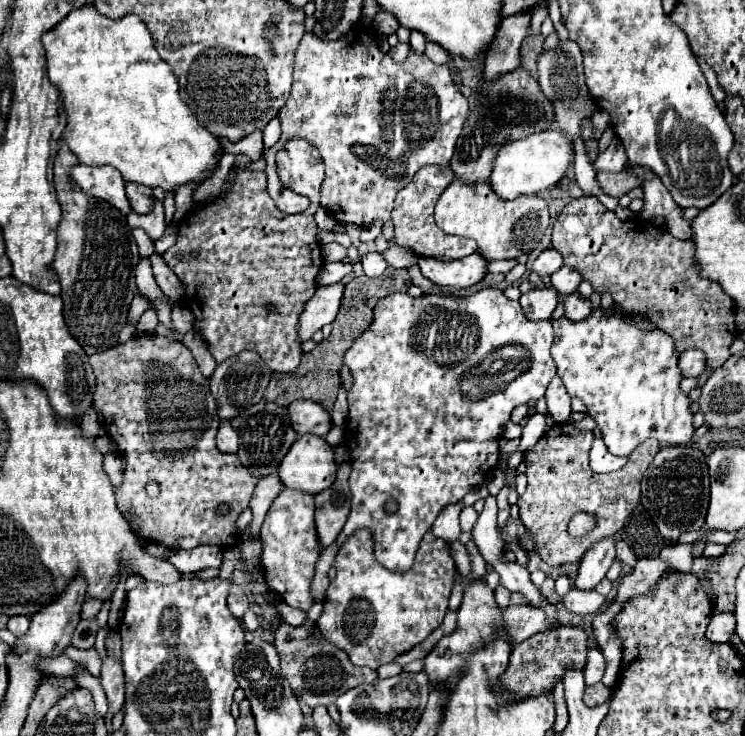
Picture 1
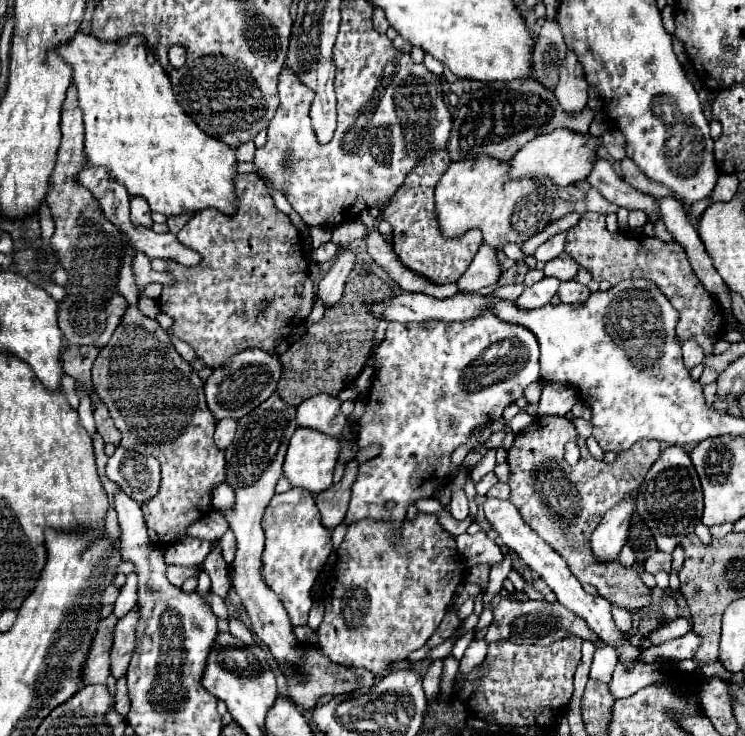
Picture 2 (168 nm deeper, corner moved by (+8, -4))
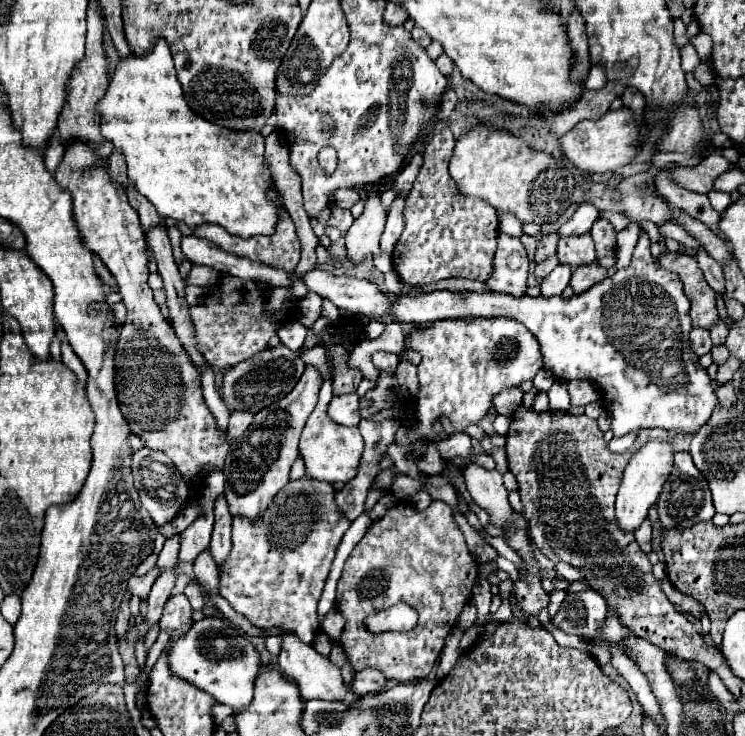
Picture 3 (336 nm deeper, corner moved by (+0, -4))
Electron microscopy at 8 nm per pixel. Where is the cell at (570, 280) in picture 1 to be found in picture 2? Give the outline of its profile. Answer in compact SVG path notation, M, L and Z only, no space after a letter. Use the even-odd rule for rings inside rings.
M562 253L560 257L556 257L544 265L544 275L546 277L558 277L560 281L574 279L576 273L578 273L578 263L566 253Z

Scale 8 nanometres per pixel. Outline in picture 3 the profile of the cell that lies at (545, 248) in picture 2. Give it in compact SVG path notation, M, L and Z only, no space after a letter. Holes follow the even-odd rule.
M582 203L578 207L578 211L572 215L570 221L566 221L560 231L558 237L574 237L574 235L584 235L590 231L592 223L598 219L598 209L592 203Z

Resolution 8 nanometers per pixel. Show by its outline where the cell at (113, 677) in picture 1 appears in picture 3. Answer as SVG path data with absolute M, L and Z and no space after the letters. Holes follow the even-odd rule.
M174 571L162 573L162 575L156 579L150 595L146 597L146 603L148 603L148 609L146 609L146 615L144 615L144 627L146 627L146 631L152 629L152 627L160 621L164 603L166 603L166 599L172 595L174 581L176 581L176 573L174 573Z

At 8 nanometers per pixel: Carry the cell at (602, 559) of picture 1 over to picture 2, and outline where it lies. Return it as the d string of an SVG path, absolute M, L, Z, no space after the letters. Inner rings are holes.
M634 493L626 495L618 505L608 509L592 533L592 551L596 557L604 559L614 559L618 557L620 549L624 547L628 539L628 529L630 529L630 519L634 513Z

